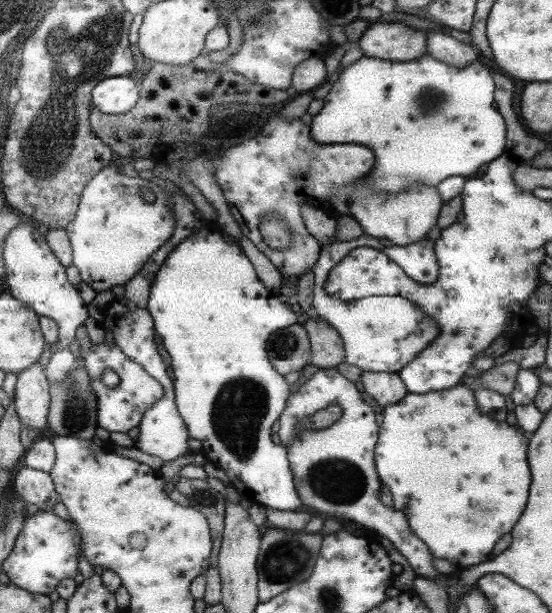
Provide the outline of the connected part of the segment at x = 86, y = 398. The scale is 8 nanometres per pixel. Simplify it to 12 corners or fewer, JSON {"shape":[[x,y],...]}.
{"shape":[[77,328],[77,368],[51,382],[55,435],[93,439],[98,402],[85,367],[93,346]]}

